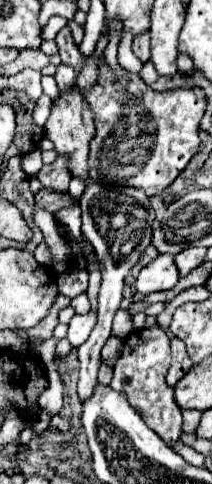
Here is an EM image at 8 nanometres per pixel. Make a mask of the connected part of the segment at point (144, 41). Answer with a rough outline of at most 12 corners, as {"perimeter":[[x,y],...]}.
{"perimeter":[[149,31],[135,37],[133,53],[141,63],[149,61]]}

